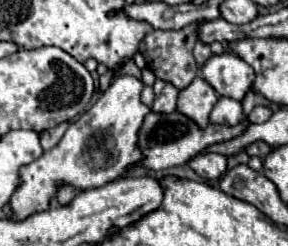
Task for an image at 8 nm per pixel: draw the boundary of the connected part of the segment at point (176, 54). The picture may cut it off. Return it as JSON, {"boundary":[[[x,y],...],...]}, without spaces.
{"boundary":[[[200,21],[186,25],[180,31],[152,31],[142,39],[140,53],[156,77],[174,83],[182,89],[198,75],[192,49],[196,43]]]}

